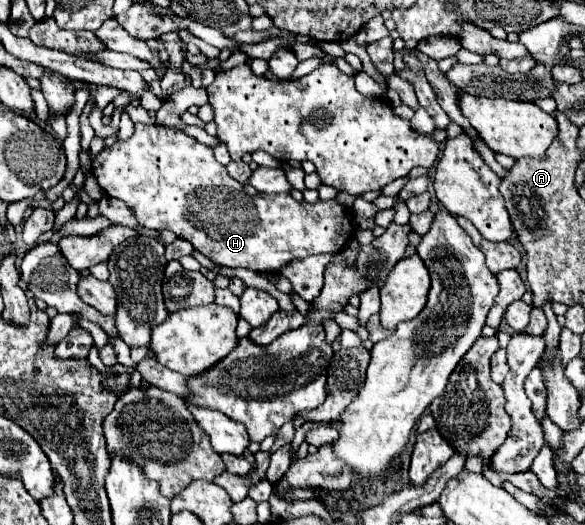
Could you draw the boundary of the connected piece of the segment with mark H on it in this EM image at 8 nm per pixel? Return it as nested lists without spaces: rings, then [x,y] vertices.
[[[136,122],[134,134],[128,140],[116,140],[94,158],[92,174],[108,196],[120,198],[132,208],[140,226],[172,230],[212,262],[228,268],[248,268],[260,274],[274,274],[294,258],[338,254],[356,232],[354,216],[336,200],[318,200],[308,204],[306,200],[294,200],[290,194],[260,193],[248,184],[240,184],[230,178],[226,166],[216,162],[210,146],[166,126],[144,126]]]

